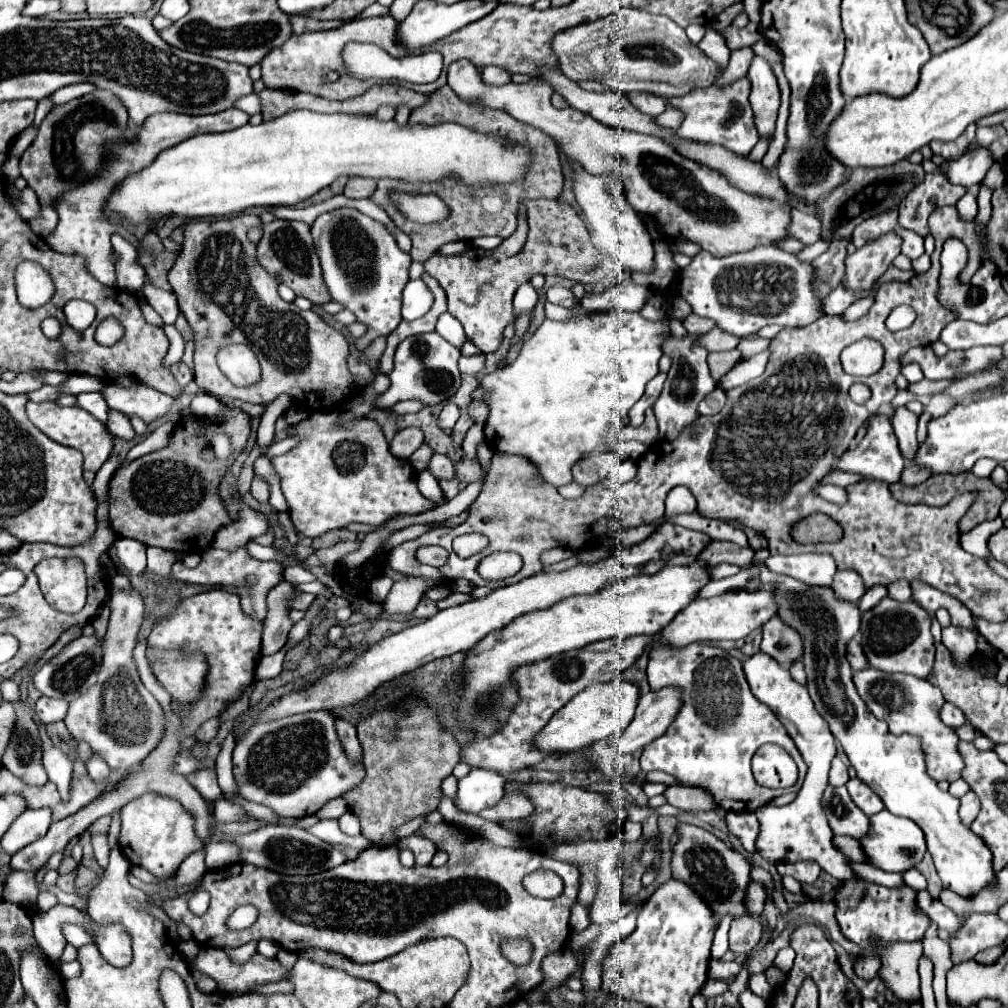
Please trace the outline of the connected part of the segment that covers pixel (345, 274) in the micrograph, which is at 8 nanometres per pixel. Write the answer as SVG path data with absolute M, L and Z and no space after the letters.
M357 209L321 213L311 227L311 235L331 301L341 303L357 317L357 321L367 325L367 333L355 341L355 347L363 351L377 337L391 335L401 323L401 291L409 281L411 255L397 247L385 225L359 213Z

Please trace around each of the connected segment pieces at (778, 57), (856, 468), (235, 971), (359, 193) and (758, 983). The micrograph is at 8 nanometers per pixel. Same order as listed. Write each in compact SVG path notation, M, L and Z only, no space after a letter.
M764 38L759 40L752 49L756 55L763 56L770 63L782 63L783 57L781 52L775 47L775 45L769 42L764 43Z
M875 415L867 421L867 435L863 441L851 449L847 449L839 461L833 465L835 471L847 471L847 473L857 473L867 479L879 479L885 483L897 483L901 479L901 473L905 469L905 461L899 453L897 447L897 437L891 427L891 419L887 415Z
M201 947L199 955L193 959L193 969L215 979L219 989L229 995L251 993L253 985L277 981L289 973L277 959L267 959L259 953L255 953L243 967L235 965L225 951L213 947Z
M353 177L353 179L347 181L343 195L345 195L345 197L353 197L353 199L357 199L357 197L369 197L375 187L377 187L377 179Z
M757 973L757 975L751 975L751 979L749 979L749 989L755 993L755 995L759 995L759 997L763 997L763 999L769 999L771 997L771 985L765 981L765 975L763 973Z

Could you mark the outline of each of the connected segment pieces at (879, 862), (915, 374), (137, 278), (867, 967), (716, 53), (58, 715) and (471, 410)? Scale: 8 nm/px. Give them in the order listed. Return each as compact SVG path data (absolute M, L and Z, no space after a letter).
M887 809L869 817L869 831L859 839L859 843L867 857L867 863L877 869L883 869L887 873L905 873L913 867L917 867L923 861L923 855L927 851L925 835L923 835L921 827L917 827L907 817L897 817L897 815L889 813Z
M917 363L905 365L905 367L901 369L901 373L903 373L903 377L905 377L909 383L917 383L917 381L923 379L923 371L921 371L921 367L919 367Z
M111 235L111 245L118 255L118 261L115 264L117 287L123 291L135 293L145 283L145 269L135 265L137 251L127 239L119 235Z
M859 953L859 955L855 957L853 969L855 969L855 973L857 973L861 979L871 981L871 979L875 979L875 975L877 975L879 961L861 961L861 953Z
M709 29L707 31L707 35L697 43L697 47L709 57L709 59L713 59L715 63L717 63L717 69L719 71L723 71L725 67L727 67L727 63L729 63L729 49L727 49L727 45L725 45L725 39L715 31L715 29Z
M41 697L37 701L37 717L41 719L41 723L55 723L55 721L63 721L67 715L69 703L67 701L57 701L57 699L49 699L49 697Z
M471 401L467 407L467 413L473 419L473 423L485 423L485 417L489 415L483 401Z

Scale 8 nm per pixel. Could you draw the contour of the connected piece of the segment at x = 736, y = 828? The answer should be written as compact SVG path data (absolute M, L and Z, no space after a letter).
M729 811L725 821L727 821L729 833L735 835L747 851L755 851L753 845L755 845L757 829L759 829L759 821L757 821L755 813L733 813L733 811Z

